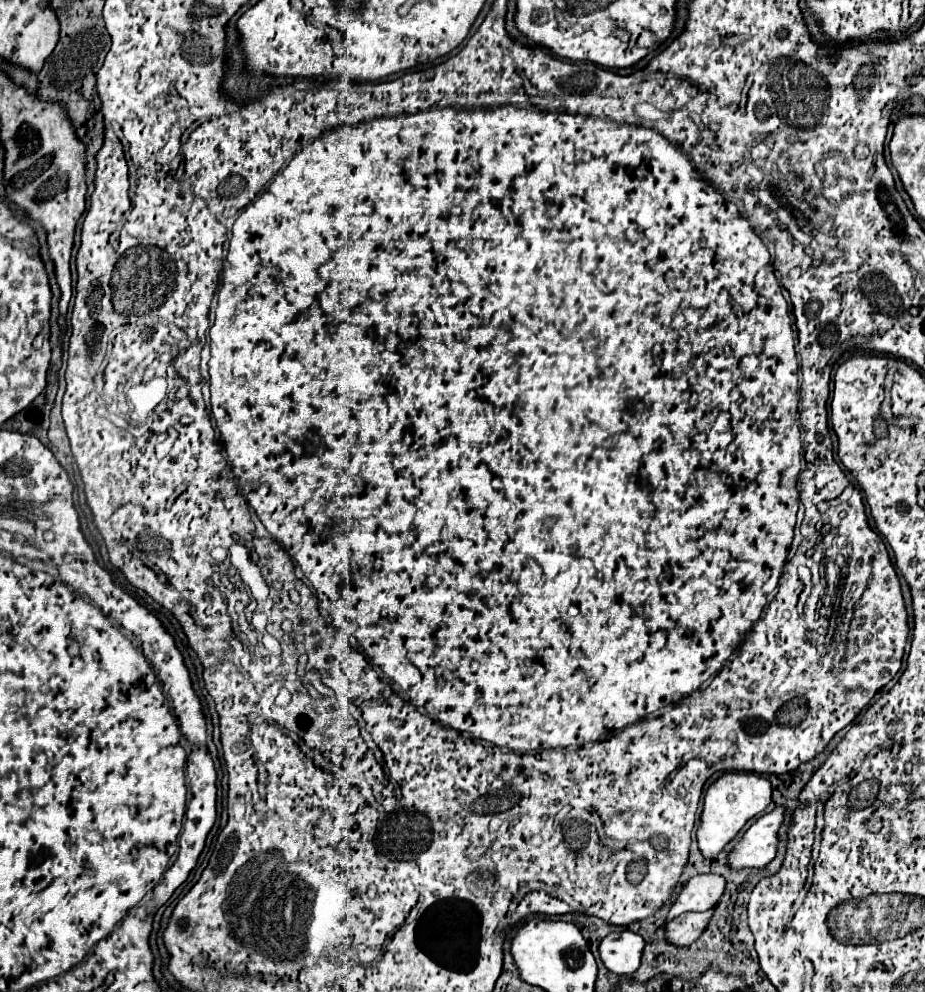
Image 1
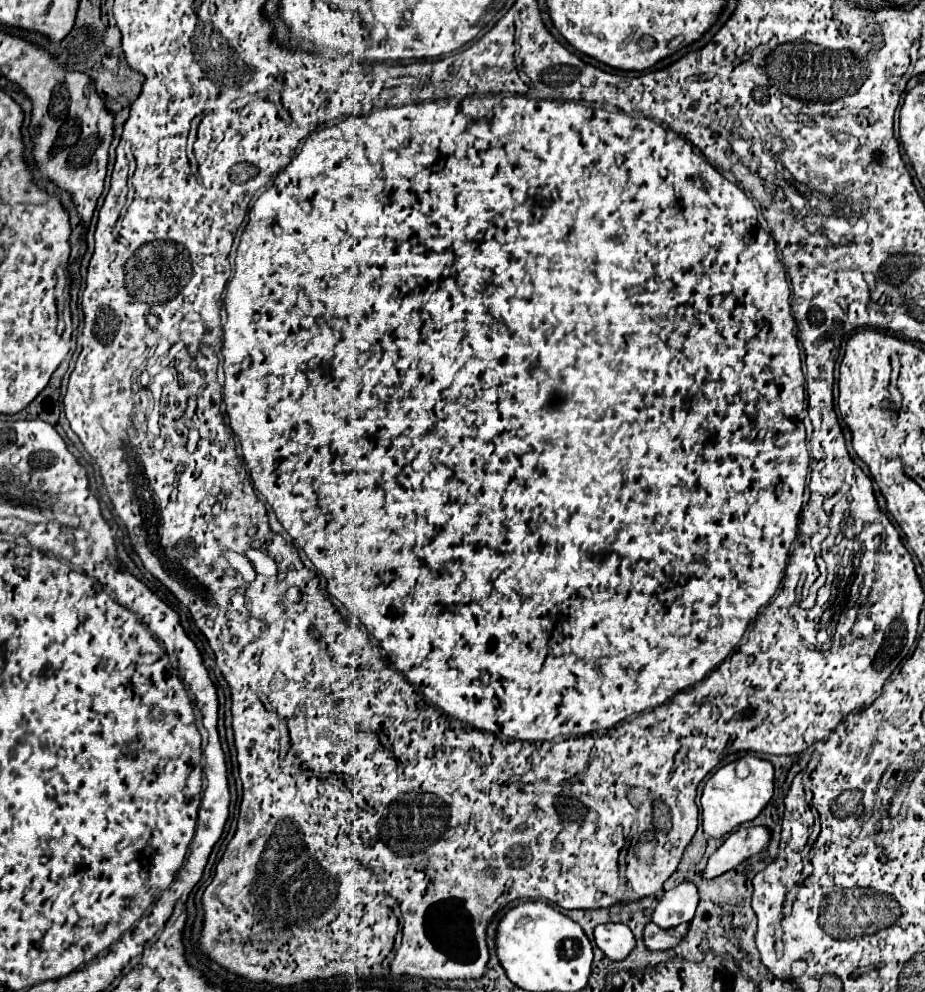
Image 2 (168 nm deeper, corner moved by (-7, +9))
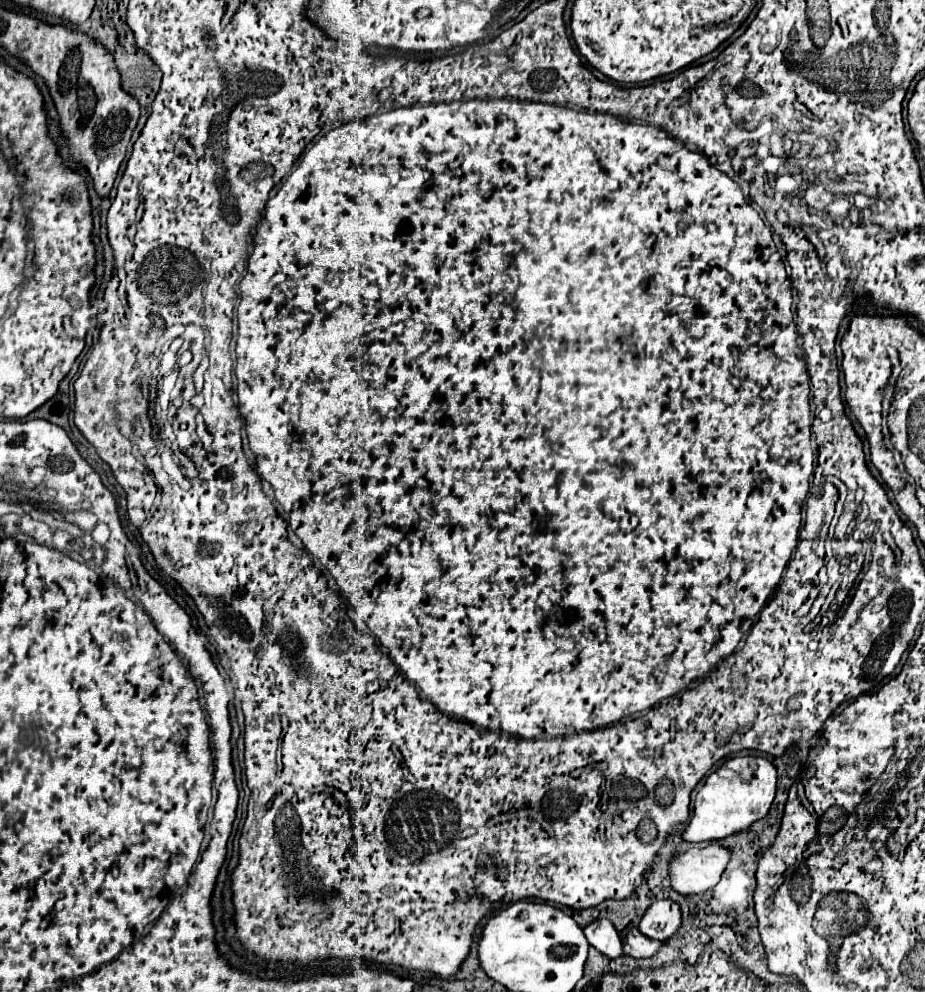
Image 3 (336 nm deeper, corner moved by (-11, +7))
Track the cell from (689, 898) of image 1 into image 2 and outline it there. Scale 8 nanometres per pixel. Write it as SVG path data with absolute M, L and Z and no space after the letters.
M682 882L676 888L664 892L664 896L658 900L652 922L664 930L676 928L682 922L690 922L696 906L698 906L698 890L692 882Z

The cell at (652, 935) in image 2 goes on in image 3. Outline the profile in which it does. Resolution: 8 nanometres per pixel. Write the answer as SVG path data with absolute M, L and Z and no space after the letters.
M630 930L624 938L624 954L634 956L634 958L648 958L648 956L656 954L662 946L664 946L664 942L652 940L638 930Z

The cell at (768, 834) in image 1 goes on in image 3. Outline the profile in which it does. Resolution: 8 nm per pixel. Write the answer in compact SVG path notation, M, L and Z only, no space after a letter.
M720 844L678 854L670 864L672 888L680 894L700 894L714 888L720 882L730 856L732 850Z

